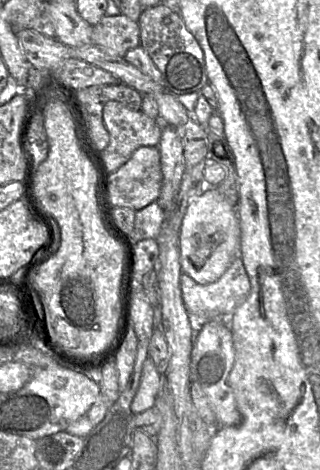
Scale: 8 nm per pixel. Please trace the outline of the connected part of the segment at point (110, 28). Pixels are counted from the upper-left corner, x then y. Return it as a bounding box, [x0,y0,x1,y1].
[92,16,140,58]

